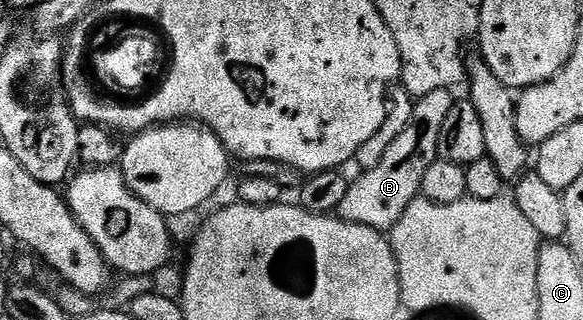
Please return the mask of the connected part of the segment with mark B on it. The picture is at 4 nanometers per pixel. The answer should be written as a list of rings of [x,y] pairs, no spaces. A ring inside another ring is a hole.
[[[452,89],[427,92],[427,96],[414,101],[411,122],[403,132],[399,132],[399,136],[395,136],[387,152],[383,152],[383,160],[379,160],[375,168],[361,170],[358,178],[350,181],[347,196],[343,196],[340,217],[382,232],[392,230],[399,216],[403,216],[403,212],[407,212],[409,205],[419,197],[423,175],[439,157],[439,132],[443,132],[447,112],[451,112],[453,107],[453,94]]]

